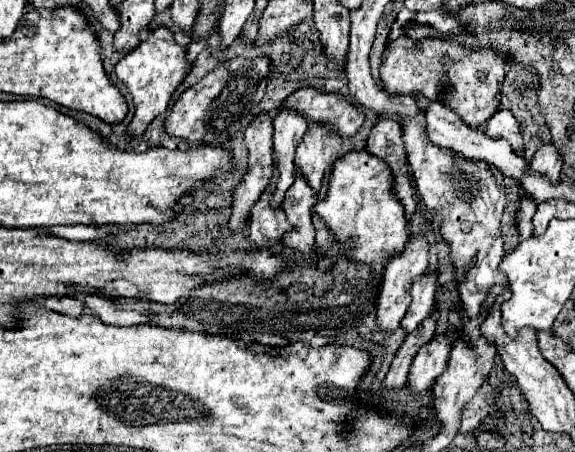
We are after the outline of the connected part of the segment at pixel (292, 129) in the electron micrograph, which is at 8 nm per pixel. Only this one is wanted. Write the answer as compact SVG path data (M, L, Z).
M280 109L274 117L274 165L280 169L276 187L276 205L282 203L286 189L294 181L294 153L300 137L308 129L308 119L302 113Z

